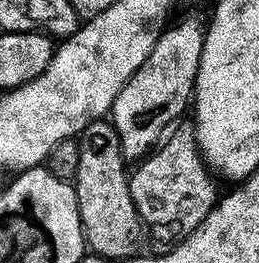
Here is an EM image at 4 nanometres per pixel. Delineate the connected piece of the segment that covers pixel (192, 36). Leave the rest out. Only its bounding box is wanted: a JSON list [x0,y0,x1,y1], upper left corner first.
[108,16,206,162]

